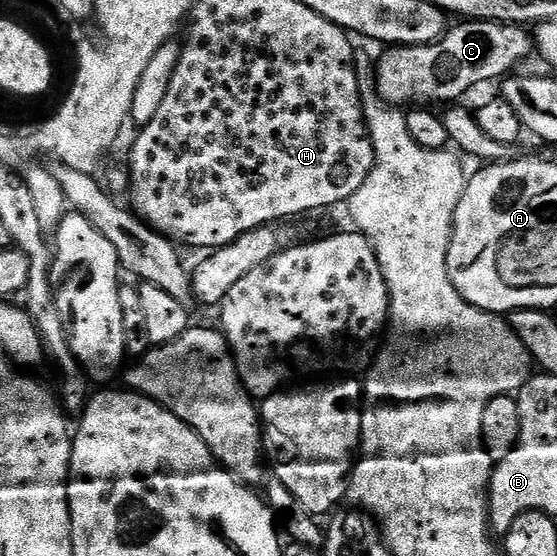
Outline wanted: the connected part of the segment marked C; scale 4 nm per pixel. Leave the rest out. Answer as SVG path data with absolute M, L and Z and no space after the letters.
M466 19L455 27L447 28L445 34L438 38L437 41L433 41L430 45L395 45L385 50L386 54L381 58L380 56L376 61L376 72L374 74L374 82L378 84L377 93L383 97L384 100L390 105L396 105L399 107L409 106L411 103L434 103L430 101L450 101L446 103L458 103L462 96L465 95L469 89L474 89L477 85L482 85L485 81L495 81L495 83L501 82L507 75L513 74L514 69L526 56L531 52L532 54L536 49L536 42L532 36L529 28L523 27L518 23L507 23L505 21L479 21L477 19Z

